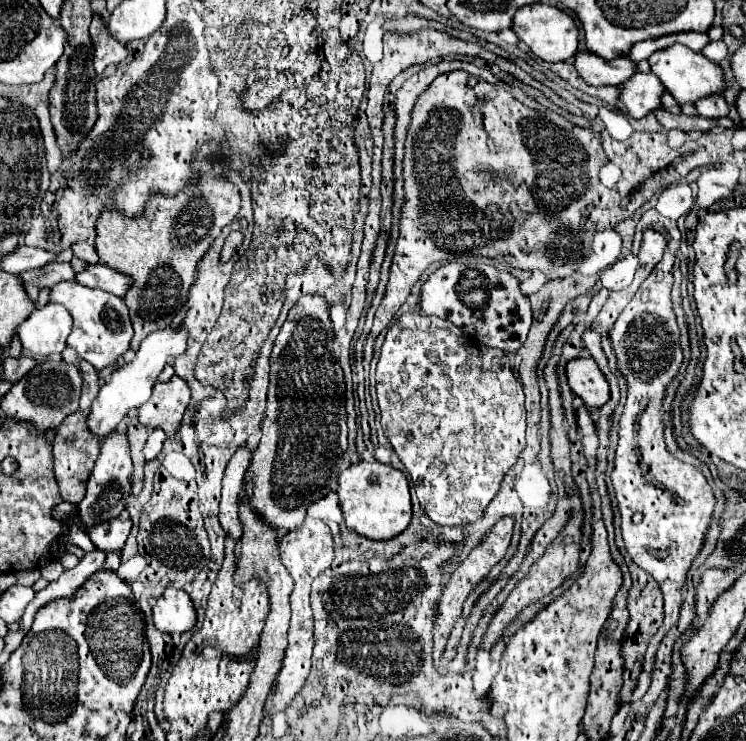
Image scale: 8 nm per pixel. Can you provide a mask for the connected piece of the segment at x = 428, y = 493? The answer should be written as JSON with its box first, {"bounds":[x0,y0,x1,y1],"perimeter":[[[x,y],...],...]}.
{"bounds":[376,312,526,526],"perimeter":[[[408,312],[408,314],[402,314],[390,326],[386,340],[382,344],[382,354],[380,354],[378,368],[376,368],[376,392],[378,392],[378,404],[380,404],[380,414],[382,414],[380,422],[382,422],[384,434],[390,440],[390,444],[394,446],[394,452],[398,454],[400,462],[406,466],[406,470],[412,478],[412,484],[416,488],[416,496],[418,496],[420,506],[426,512],[426,516],[430,516],[430,520],[436,522],[438,526],[466,526],[466,524],[478,522],[482,518],[484,510],[488,508],[488,504],[492,502],[492,498],[498,494],[504,476],[518,462],[522,450],[526,448],[524,390],[510,368],[508,356],[498,348],[490,348],[490,346],[482,346],[472,340],[464,340],[464,332],[458,326],[454,326],[452,322],[446,322],[438,316],[424,316],[418,312]]]}

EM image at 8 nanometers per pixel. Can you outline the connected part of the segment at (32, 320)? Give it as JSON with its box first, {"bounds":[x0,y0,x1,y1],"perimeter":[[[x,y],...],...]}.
{"bounds":[18,304,72,356],"perimeter":[[[46,304],[38,308],[18,326],[18,336],[26,352],[32,356],[48,356],[66,348],[66,338],[72,330],[70,312],[62,304]]]}

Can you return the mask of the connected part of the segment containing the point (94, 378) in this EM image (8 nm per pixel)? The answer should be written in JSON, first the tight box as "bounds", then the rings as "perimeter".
{"bounds":[54,360,102,504],"perimeter":[[[80,360],[80,372],[84,378],[80,408],[74,414],[70,414],[62,422],[62,426],[58,426],[56,438],[54,438],[54,474],[56,474],[58,486],[60,486],[60,496],[70,504],[82,502],[82,498],[86,494],[86,478],[92,472],[92,466],[98,458],[98,450],[100,450],[100,442],[102,442],[102,438],[94,438],[94,434],[90,434],[90,430],[86,430],[86,418],[90,414],[90,406],[100,390],[98,372],[88,362],[82,362],[82,360]]]}

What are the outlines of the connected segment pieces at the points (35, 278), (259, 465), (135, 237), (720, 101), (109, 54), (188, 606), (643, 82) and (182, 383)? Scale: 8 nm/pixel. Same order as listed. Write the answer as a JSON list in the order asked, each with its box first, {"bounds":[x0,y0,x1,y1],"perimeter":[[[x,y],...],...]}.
[{"bounds":[20,262,76,302],"perimeter":[[[50,262],[44,268],[24,272],[20,278],[24,282],[28,296],[36,302],[40,288],[52,288],[54,284],[58,284],[62,280],[74,280],[76,272],[72,270],[72,266],[68,262]]]},{"bounds":[220,294,346,542],"perimeter":[[[322,294],[302,296],[290,308],[270,356],[268,406],[266,418],[262,420],[260,444],[254,452],[244,444],[226,466],[222,480],[220,524],[228,532],[228,538],[238,542],[242,536],[238,504],[240,492],[244,490],[244,476],[246,482],[254,480],[254,498],[250,504],[256,512],[260,512],[278,530],[292,530],[300,526],[308,506],[336,490],[338,474],[346,470],[346,436],[346,386],[338,362],[338,344],[332,330],[330,306]]]},{"bounds":[96,140,240,352],"perimeter":[[[216,140],[196,148],[192,170],[198,174],[194,184],[184,186],[174,196],[154,194],[140,216],[130,218],[108,202],[96,222],[100,262],[134,278],[134,286],[124,298],[134,324],[134,352],[150,332],[170,326],[188,298],[198,262],[240,210],[240,190],[224,176],[224,154]]]},{"bounds":[696,96,730,118],"perimeter":[[[710,96],[710,98],[702,98],[696,102],[698,114],[704,118],[720,118],[720,116],[728,116],[730,108],[724,100],[724,96]]]},{"bounds":[90,12,128,74],"perimeter":[[[94,12],[94,16],[92,16],[90,36],[92,36],[92,42],[94,42],[96,74],[100,74],[108,64],[120,64],[128,56],[126,44],[120,44],[116,38],[110,36],[106,20],[104,20],[104,16],[98,18],[98,12]]]},{"bounds":[152,588,196,634],"perimeter":[[[168,588],[152,608],[154,624],[168,634],[184,634],[196,624],[196,608],[184,590]]]},{"bounds":[620,72,666,118],"perimeter":[[[652,72],[634,74],[628,82],[622,84],[620,102],[628,116],[644,118],[662,106],[664,92],[666,88],[662,86],[662,82],[658,82],[658,78],[654,78]]]},{"bounds":[138,376,190,436],"perimeter":[[[172,376],[168,382],[156,382],[152,398],[138,408],[138,420],[146,428],[160,428],[174,436],[190,402],[190,388],[184,378]]]}]

